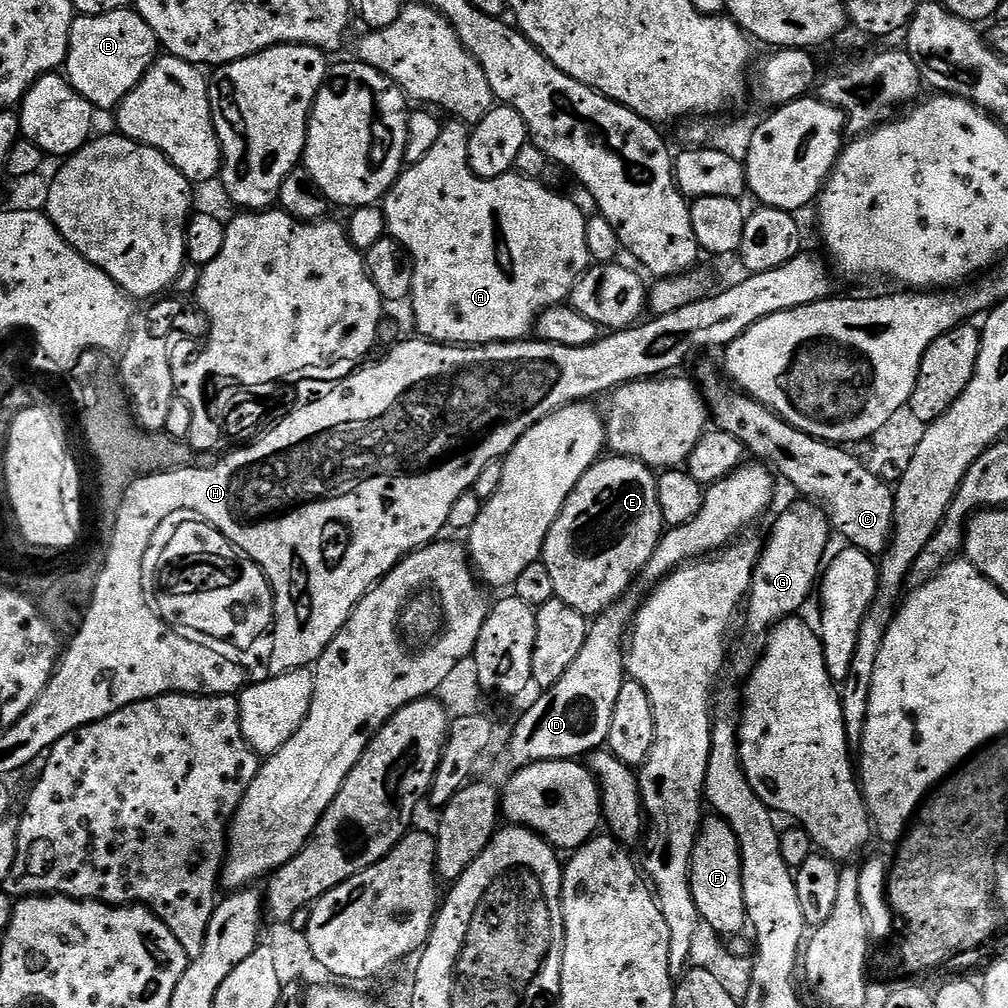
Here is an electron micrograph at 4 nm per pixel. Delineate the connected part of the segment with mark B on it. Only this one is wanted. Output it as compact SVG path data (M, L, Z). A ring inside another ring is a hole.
M132 8L97 16L77 15L72 21L66 75L72 88L89 100L93 109L119 108L126 94L142 82L157 59L158 41L154 30L150 30L148 23Z

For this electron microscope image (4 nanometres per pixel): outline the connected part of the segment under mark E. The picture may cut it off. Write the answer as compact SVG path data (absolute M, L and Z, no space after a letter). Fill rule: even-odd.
M612 454L607 458L597 460L586 474L582 474L570 498L566 498L554 526L550 526L542 553L546 570L550 570L550 579L554 581L555 599L566 602L566 606L574 606L574 610L589 618L599 616L627 593L624 591L631 586L635 576L637 579L643 573L646 562L650 562L654 550L660 545L660 537L666 531L662 506L658 506L653 469L631 456Z

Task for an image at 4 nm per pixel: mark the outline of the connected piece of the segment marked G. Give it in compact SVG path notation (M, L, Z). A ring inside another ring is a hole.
M800 502L793 508L788 508L776 520L776 525L772 528L772 533L768 536L768 541L763 541L760 549L760 561L756 564L754 578L752 579L752 591L748 593L746 601L746 612L748 608L748 617L744 620L744 633L740 636L740 645L731 653L730 659L726 664L726 676L732 680L747 681L756 665L760 663L760 657L764 654L764 647L768 644L768 636L773 628L782 620L795 617L796 612L808 600L808 595L813 595L818 581L822 575L822 565L825 563L826 555L824 551L828 548L828 532L830 525L828 516L824 509L815 502Z

